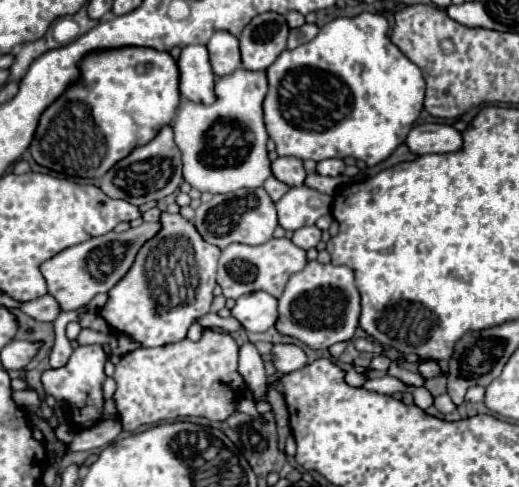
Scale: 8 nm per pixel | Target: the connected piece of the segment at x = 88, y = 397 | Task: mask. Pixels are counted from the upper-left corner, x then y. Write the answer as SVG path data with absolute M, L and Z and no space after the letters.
M86 345L86 347L76 347L66 365L58 369L46 369L42 373L42 389L46 397L50 395L56 401L66 403L70 413L70 423L76 429L88 429L102 419L104 413L102 385L106 381L106 375L102 375L104 363L106 363L106 355L102 351L102 345Z

